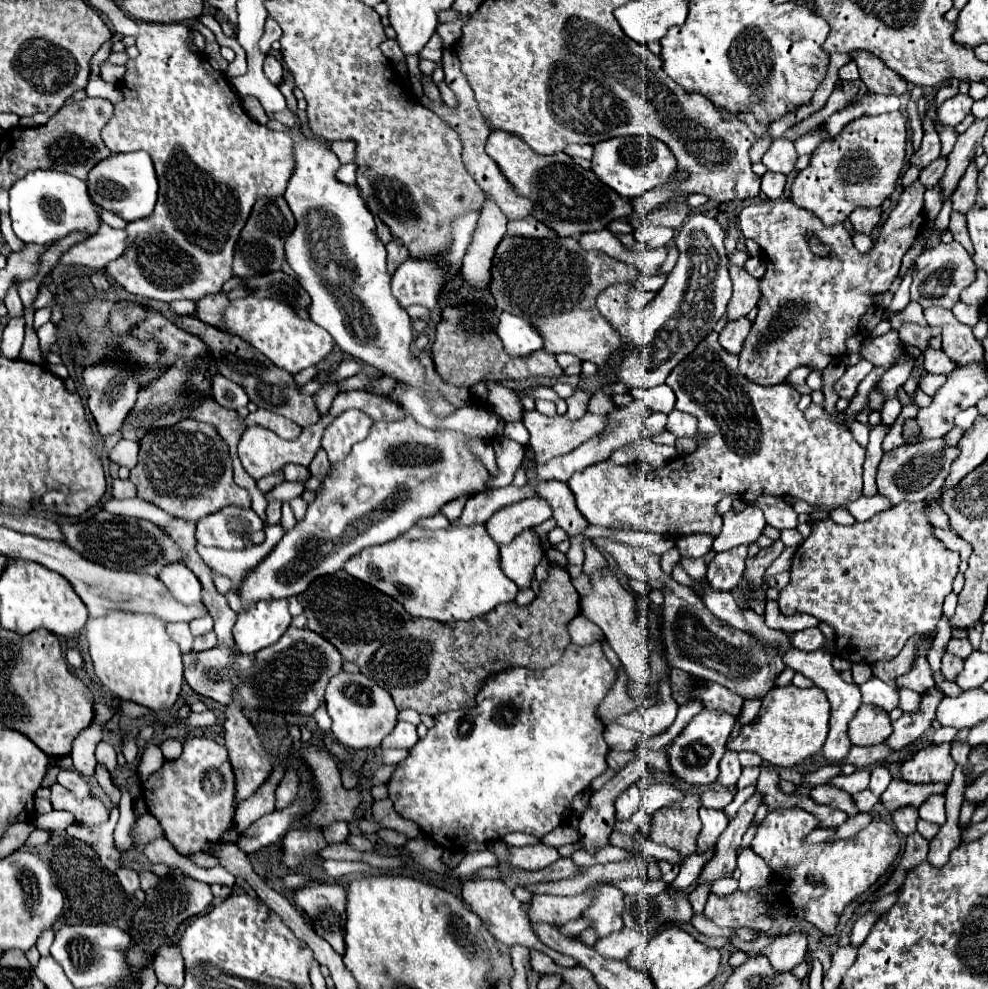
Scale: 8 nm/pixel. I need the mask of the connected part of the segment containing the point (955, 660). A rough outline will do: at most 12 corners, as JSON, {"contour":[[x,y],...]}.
{"contour":[[945,653],[941,673],[947,681],[963,671],[963,659]]}

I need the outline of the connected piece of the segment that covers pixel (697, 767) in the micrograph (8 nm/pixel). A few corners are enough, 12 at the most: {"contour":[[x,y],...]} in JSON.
{"contour":[[697,713],[669,763],[689,785],[713,783],[735,717]]}

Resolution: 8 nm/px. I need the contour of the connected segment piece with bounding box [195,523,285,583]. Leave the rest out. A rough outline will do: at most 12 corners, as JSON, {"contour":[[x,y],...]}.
{"contour":[[283,525],[265,527],[265,541],[243,551],[195,543],[201,559],[240,583],[283,537]]}

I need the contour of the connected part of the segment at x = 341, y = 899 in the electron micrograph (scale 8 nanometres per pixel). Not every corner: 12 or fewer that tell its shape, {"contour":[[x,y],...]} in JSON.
{"contour":[[313,883],[295,893],[319,937],[345,951],[345,887]]}

